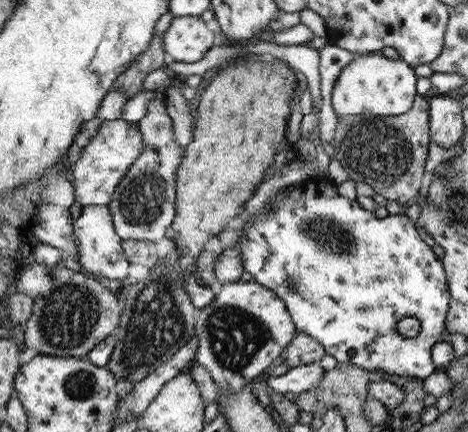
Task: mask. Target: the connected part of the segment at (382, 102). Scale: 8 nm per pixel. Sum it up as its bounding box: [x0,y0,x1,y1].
[332,52,417,116]

